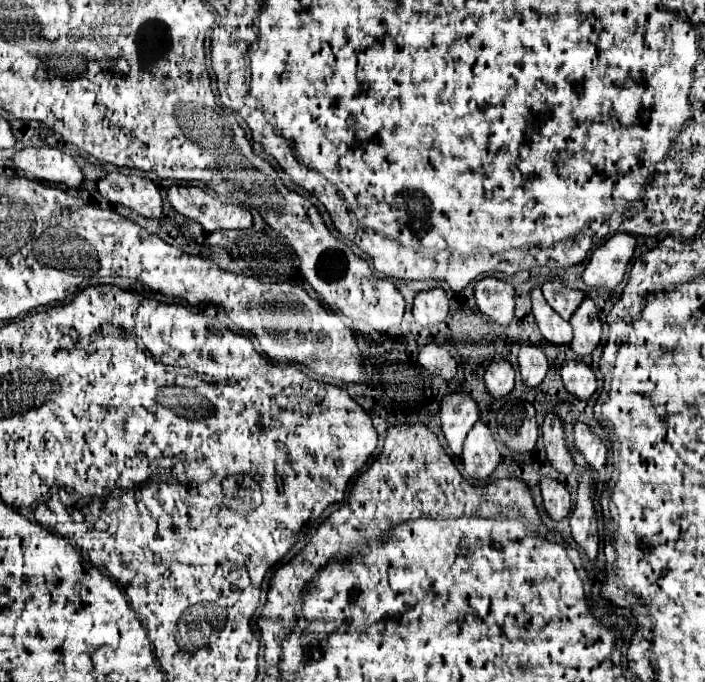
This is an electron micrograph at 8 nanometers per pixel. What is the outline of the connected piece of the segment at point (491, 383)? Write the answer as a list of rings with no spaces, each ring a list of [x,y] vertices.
[[[498,360],[486,368],[486,374],[484,374],[486,390],[494,398],[502,398],[514,388],[514,376],[516,376],[516,366],[510,364],[508,360]]]

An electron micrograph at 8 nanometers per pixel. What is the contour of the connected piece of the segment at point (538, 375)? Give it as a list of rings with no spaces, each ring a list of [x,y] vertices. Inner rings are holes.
[[[532,346],[520,352],[518,368],[520,368],[522,380],[526,382],[526,386],[538,386],[548,372],[548,358],[544,356],[540,348]]]

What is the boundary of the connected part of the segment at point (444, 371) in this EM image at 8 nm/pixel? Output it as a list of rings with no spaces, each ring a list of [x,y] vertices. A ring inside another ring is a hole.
[[[426,344],[420,352],[418,352],[418,362],[436,376],[442,376],[446,380],[452,380],[456,374],[456,360],[450,356],[450,352],[446,348],[442,348],[440,344]]]

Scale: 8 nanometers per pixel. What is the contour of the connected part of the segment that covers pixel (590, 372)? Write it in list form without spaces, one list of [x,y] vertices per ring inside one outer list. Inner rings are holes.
[[[566,360],[560,370],[562,382],[570,394],[574,394],[580,400],[588,400],[598,386],[594,368],[580,360]]]

